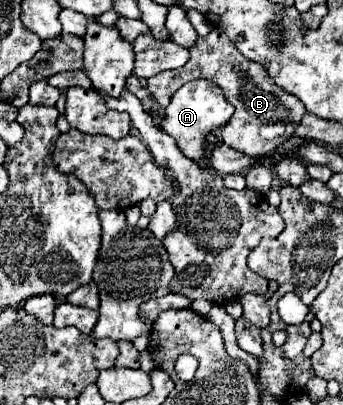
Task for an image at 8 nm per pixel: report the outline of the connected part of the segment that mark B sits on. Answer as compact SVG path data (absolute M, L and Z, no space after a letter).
M215 28L207 36L199 38L193 44L193 48L189 48L189 52L191 58L183 68L159 72L157 76L151 76L147 80L147 88L151 96L159 102L159 106L165 108L171 102L173 94L185 82L195 78L205 78L217 84L223 90L225 98L235 108L235 114L221 130L221 138L227 146L245 152L249 156L263 156L263 154L273 154L277 146L281 146L295 134L295 128L301 124L301 118L305 114L305 106L301 104L301 100L297 100L297 96L289 96L285 90L279 90L277 84L273 84L273 80L265 72L265 68L245 58L235 48L235 44L225 36L225 32Z

